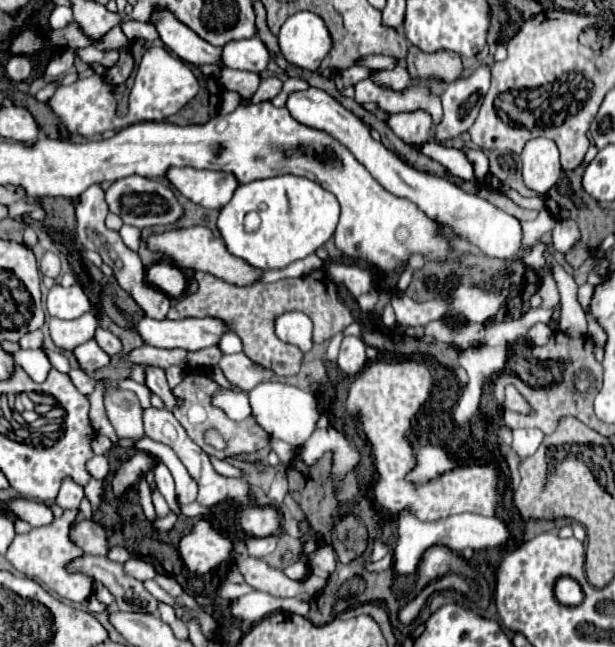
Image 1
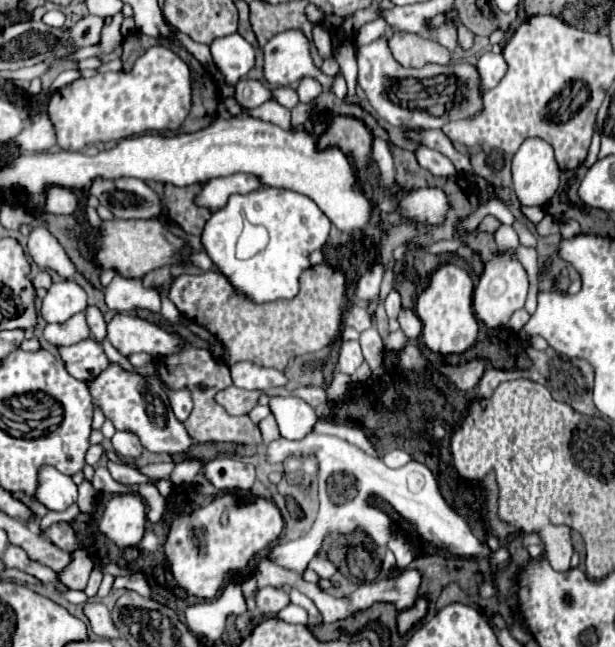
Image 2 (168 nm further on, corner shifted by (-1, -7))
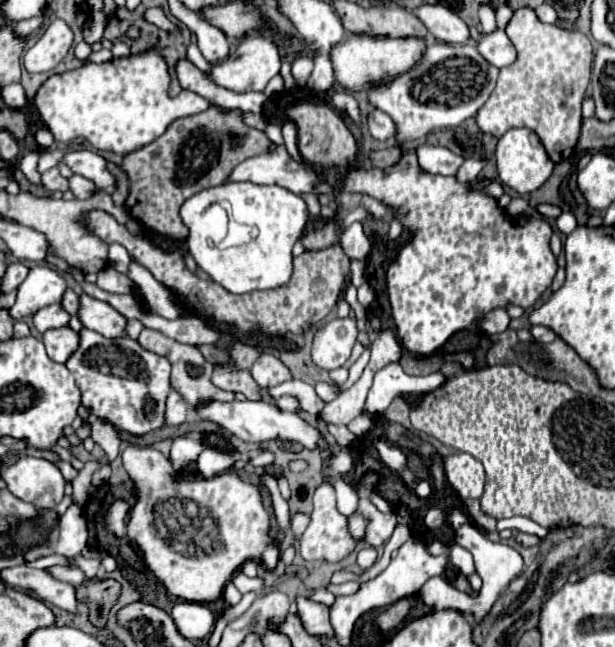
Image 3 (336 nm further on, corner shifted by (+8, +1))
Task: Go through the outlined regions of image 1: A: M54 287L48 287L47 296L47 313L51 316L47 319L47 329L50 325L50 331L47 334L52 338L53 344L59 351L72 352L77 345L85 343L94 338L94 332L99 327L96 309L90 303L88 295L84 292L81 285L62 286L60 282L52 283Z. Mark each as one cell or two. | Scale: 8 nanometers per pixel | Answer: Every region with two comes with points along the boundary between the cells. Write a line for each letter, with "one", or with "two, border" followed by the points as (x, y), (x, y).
A: two, border (94, 309), (87, 310), (75, 318), (50, 317)

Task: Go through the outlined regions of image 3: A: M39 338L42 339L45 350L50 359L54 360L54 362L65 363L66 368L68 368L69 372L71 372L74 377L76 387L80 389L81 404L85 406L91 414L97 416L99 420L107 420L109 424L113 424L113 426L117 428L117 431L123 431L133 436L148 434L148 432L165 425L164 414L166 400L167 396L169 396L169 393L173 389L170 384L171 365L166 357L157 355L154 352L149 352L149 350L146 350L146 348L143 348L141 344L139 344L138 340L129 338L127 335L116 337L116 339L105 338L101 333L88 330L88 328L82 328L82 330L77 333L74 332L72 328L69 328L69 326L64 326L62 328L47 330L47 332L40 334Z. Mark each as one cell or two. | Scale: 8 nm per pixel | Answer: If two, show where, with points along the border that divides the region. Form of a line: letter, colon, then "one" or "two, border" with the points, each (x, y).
A: two, border (78, 333), (77, 346), (65, 362)

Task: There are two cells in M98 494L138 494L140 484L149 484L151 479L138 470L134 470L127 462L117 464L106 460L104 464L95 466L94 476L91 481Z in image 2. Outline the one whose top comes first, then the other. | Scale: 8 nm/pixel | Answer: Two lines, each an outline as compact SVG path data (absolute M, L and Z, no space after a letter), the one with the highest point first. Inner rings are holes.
M106 460L105 463L111 476L115 481L119 481L124 485L140 485L149 484L151 479L147 475L142 474L138 470L134 470L127 462L125 464L117 464L112 461Z
M105 464L95 466L94 476L91 482L98 494L101 494L101 491L108 493L106 496L128 493L138 494L139 485L124 485L119 481L115 481Z

